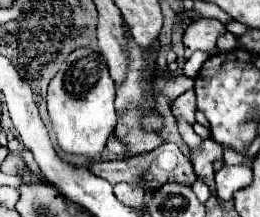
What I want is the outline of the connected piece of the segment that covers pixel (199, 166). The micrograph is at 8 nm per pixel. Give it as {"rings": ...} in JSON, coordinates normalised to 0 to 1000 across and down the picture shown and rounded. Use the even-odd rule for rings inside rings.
{"rings":[[[788,641],[773,687],[735,705],[735,751],[742,751],[758,816],[773,816],[812,871],[827,871],[827,853],[819,853],[819,751],[842,742],[850,714],[858,714],[858,677],[842,677],[819,641]]]}

